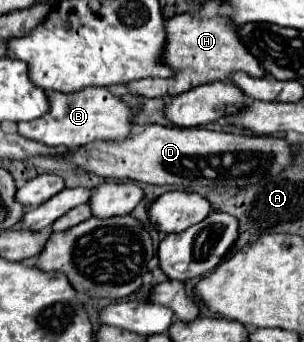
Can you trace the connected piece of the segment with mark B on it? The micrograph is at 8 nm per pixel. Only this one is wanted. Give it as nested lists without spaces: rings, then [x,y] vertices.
[[[85,87],[83,91],[75,93],[51,91],[47,93],[47,99],[49,99],[47,115],[41,115],[33,121],[17,123],[21,137],[39,141],[47,147],[77,149],[95,139],[123,139],[131,131],[131,109],[103,87]]]

